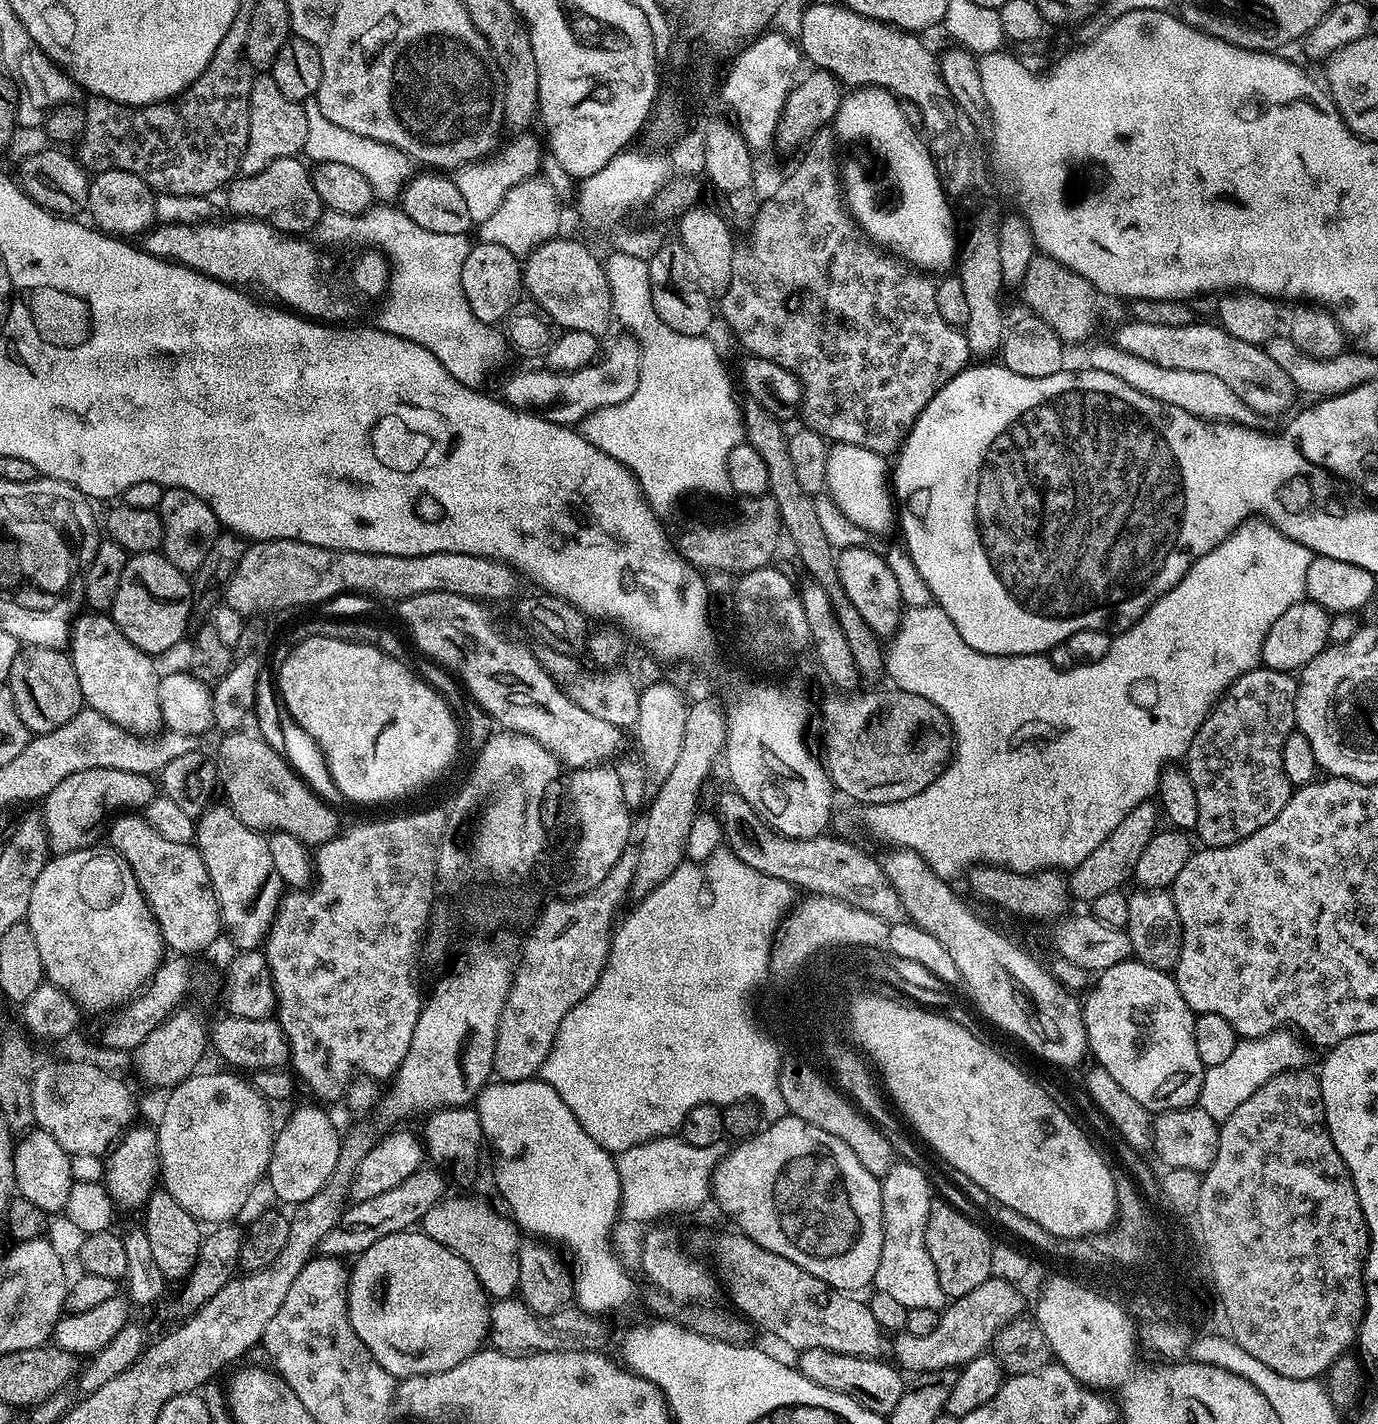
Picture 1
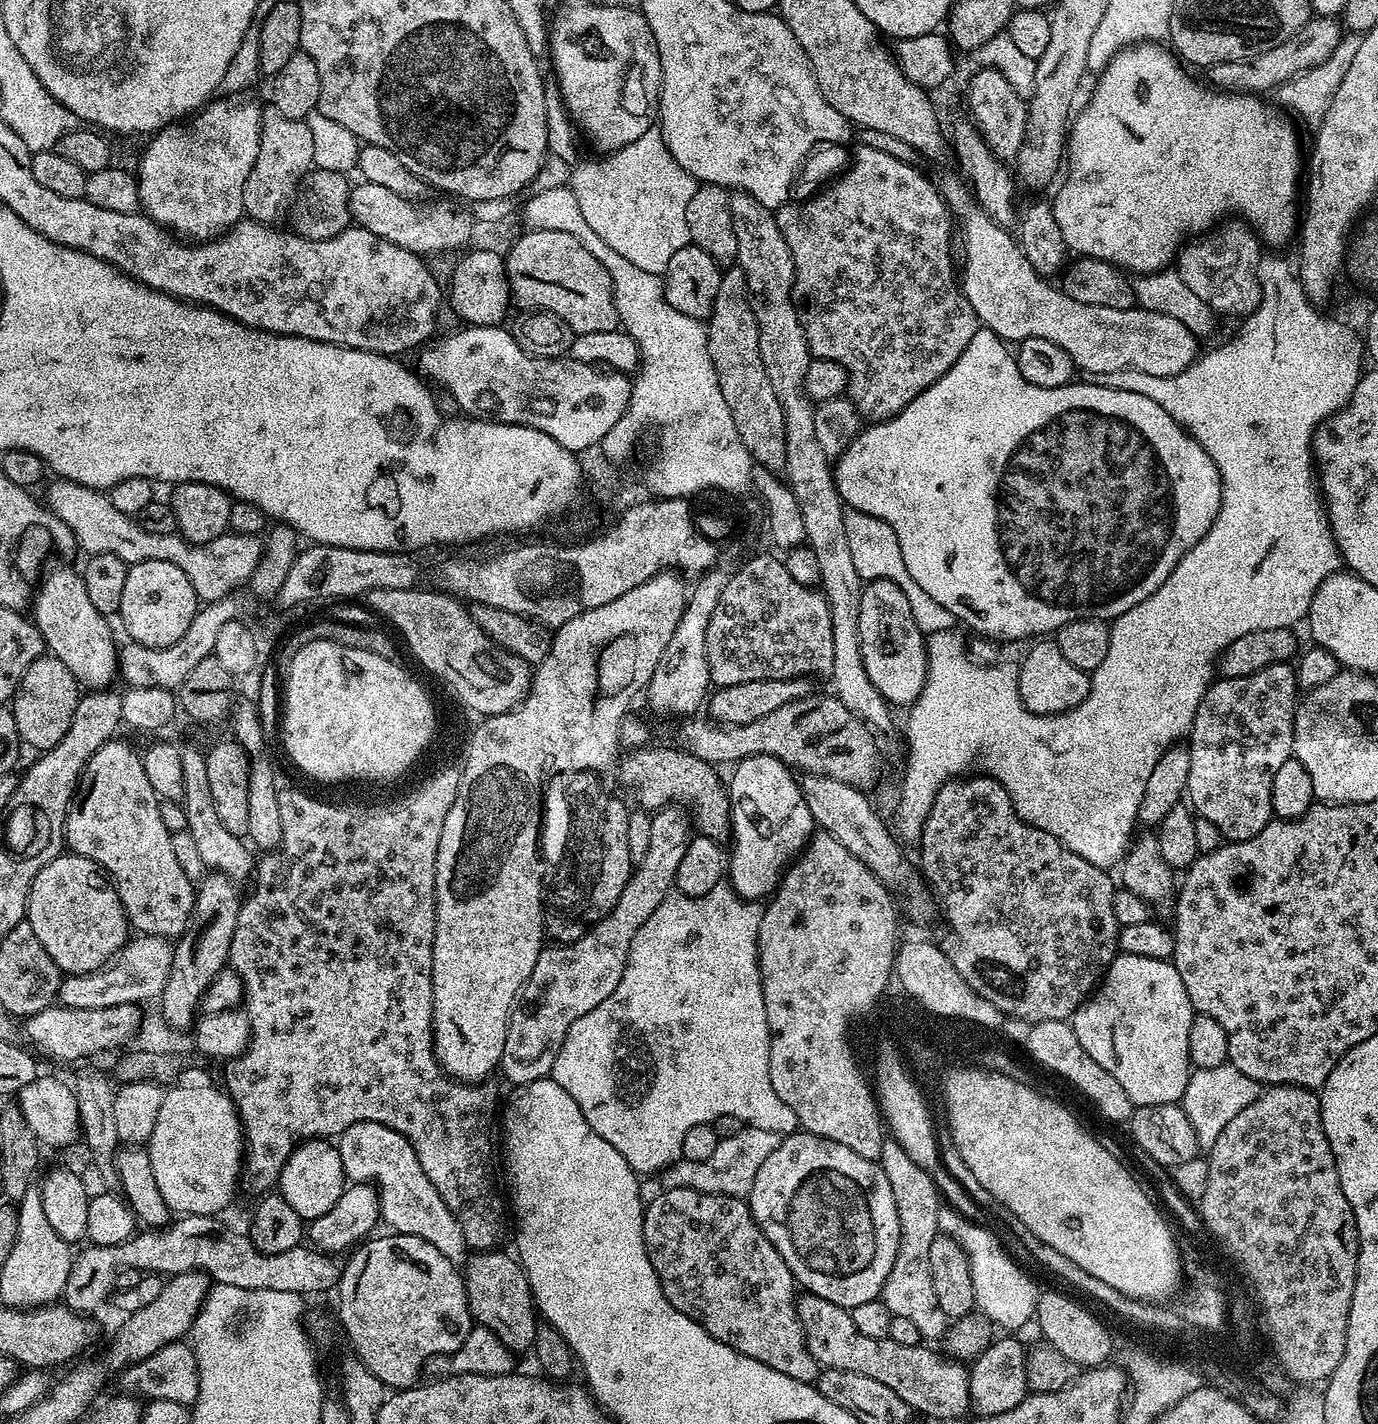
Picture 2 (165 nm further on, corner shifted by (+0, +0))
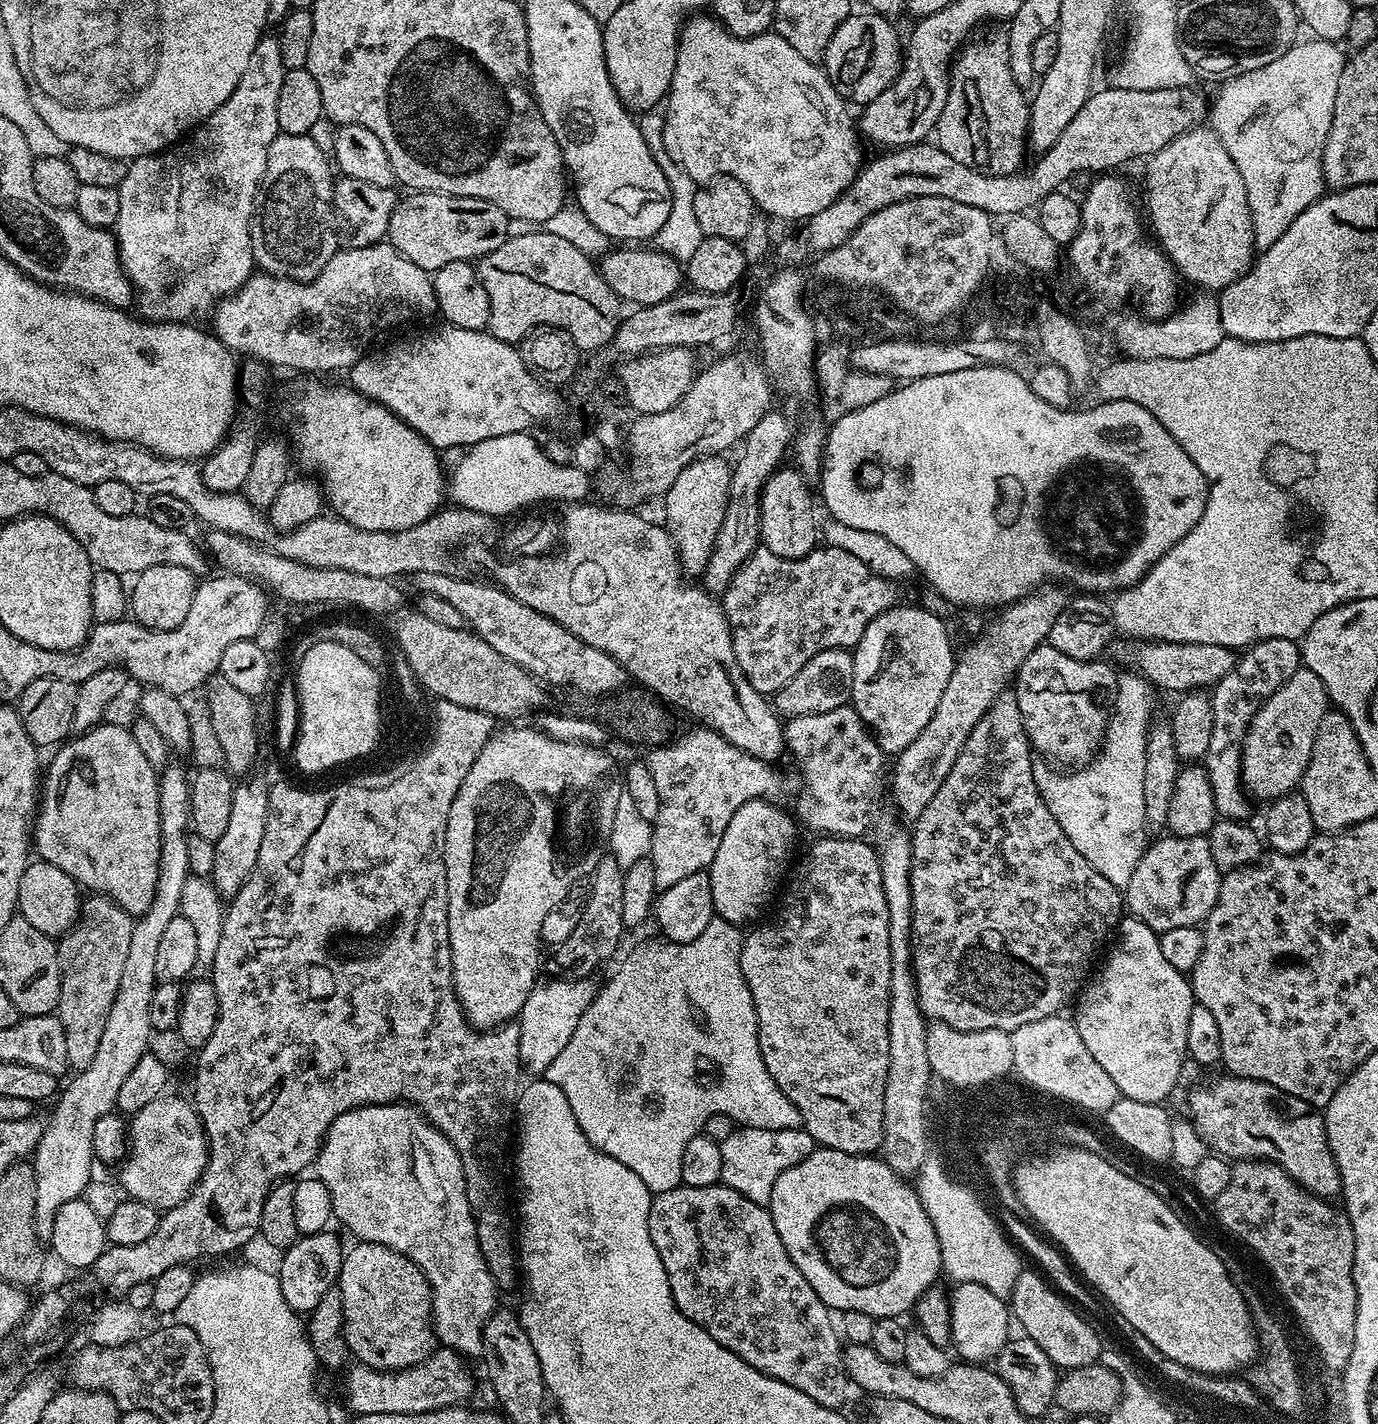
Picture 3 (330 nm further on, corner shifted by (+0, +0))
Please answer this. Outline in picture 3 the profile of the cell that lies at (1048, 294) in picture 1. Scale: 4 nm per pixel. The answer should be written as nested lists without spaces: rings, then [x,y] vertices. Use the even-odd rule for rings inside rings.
[[[1000,31],[979,36],[969,39],[955,57],[950,69],[946,106],[942,106],[942,114],[934,129],[934,140],[941,150],[954,158],[954,162],[962,162],[962,166],[970,166],[987,176],[1011,176],[1022,168],[1020,163],[1024,160],[1024,148],[1026,152],[1030,104],[1018,82],[1014,82],[1014,74],[1010,74],[1007,35]]]

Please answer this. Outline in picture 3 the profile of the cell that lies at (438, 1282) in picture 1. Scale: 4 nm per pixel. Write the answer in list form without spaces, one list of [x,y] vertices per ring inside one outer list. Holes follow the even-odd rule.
[[[363,1242],[353,1243],[353,1248],[349,1247],[344,1253],[342,1270],[338,1287],[342,1294],[342,1310],[344,1311],[344,1337],[348,1343],[349,1353],[359,1363],[365,1364],[367,1368],[376,1368],[380,1372],[397,1372],[403,1368],[409,1368],[415,1364],[423,1362],[427,1356],[431,1356],[434,1351],[434,1332],[432,1329],[432,1287],[428,1285],[428,1279],[422,1274],[422,1270],[410,1258],[398,1254],[381,1244],[366,1244]]]

